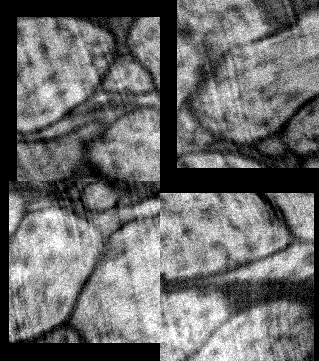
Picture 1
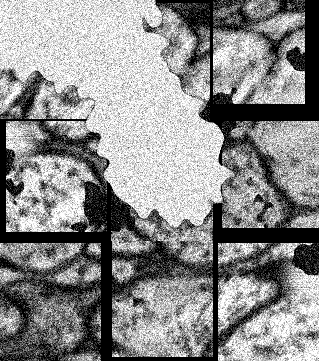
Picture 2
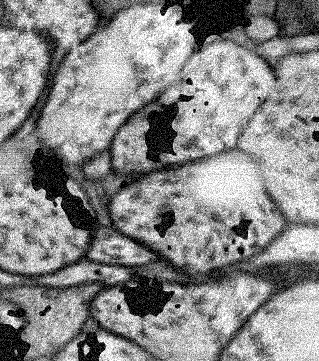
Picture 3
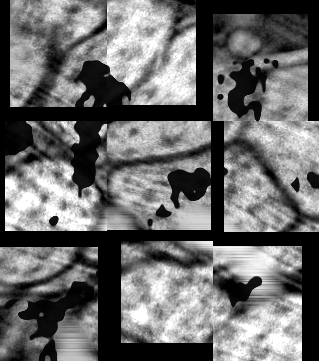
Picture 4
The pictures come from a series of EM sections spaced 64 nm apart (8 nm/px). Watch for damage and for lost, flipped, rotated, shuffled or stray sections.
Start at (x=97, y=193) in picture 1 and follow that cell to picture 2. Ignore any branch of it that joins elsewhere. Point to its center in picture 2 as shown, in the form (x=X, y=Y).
(x=260, y=7)

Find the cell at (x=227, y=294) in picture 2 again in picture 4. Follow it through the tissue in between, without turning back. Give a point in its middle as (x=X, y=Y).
(x=174, y=311)

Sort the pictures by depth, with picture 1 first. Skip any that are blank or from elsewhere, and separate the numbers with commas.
1, 4, 3, 2

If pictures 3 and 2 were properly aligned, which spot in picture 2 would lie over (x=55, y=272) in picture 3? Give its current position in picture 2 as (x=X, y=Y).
(x=53, y=269)

